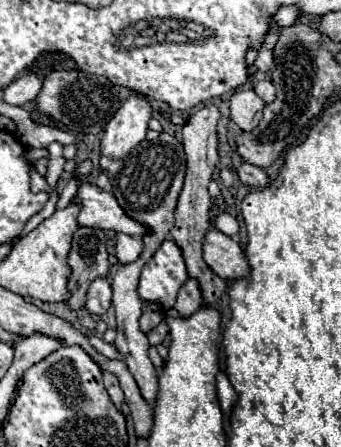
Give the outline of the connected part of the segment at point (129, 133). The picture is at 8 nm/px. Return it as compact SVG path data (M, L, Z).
M134 94L136 98L126 98L116 110L114 118L108 122L104 138L100 142L102 154L110 158L122 158L136 144L140 144L148 132L148 122L152 118L150 102Z

